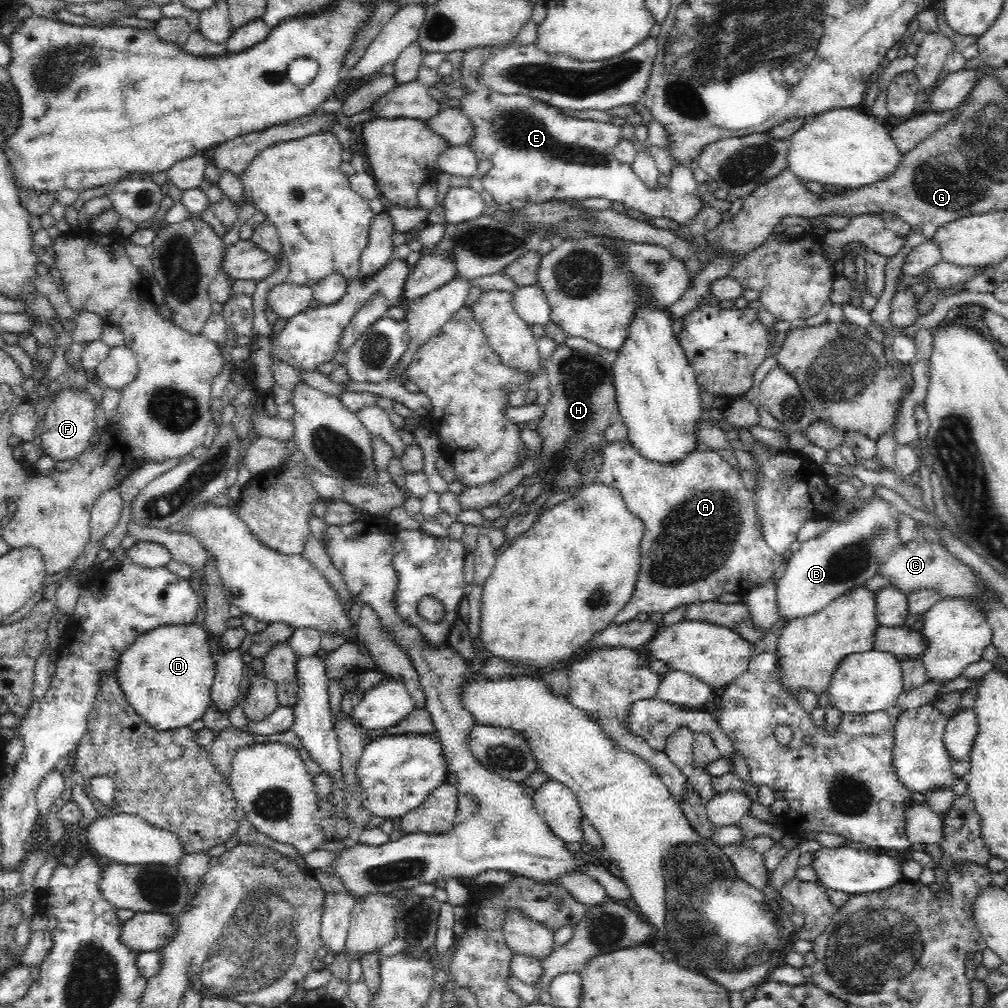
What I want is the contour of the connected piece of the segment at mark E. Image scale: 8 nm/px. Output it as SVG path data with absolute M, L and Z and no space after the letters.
M476 47L467 50L460 64L460 86L465 92L461 100L461 110L474 124L475 134L467 147L474 152L478 160L489 160L492 169L481 179L483 190L492 196L497 204L506 204L511 200L525 200L528 203L543 203L552 199L584 200L584 198L608 198L614 202L622 202L626 209L638 210L650 218L666 216L684 226L698 215L704 207L697 194L699 182L694 179L689 167L677 167L673 180L667 188L648 188L648 185L634 173L630 164L620 162L613 153L614 147L621 141L622 129L614 123L578 119L566 116L558 107L534 97L523 94L505 95L488 90L475 82L475 69L493 49Z

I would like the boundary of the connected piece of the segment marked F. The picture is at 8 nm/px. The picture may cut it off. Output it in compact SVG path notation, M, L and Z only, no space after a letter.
M61 387L46 410L42 434L38 439L42 452L50 456L52 462L74 460L81 456L91 445L92 436L96 432L96 408L97 403L86 390Z

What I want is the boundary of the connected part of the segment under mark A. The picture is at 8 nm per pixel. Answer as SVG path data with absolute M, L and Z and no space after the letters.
M627 438L607 445L602 452L602 464L594 482L616 490L625 501L626 511L640 521L644 531L637 546L638 568L632 596L616 614L614 623L620 625L637 620L640 614L662 617L678 606L716 601L724 594L742 597L748 590L760 588L771 580L783 557L763 539L763 518L759 516L754 493L746 489L740 473L724 457L716 451L701 448L682 458L676 466L659 466L641 458Z

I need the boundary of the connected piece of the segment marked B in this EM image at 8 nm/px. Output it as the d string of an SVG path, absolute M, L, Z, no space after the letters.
M876 495L852 512L844 522L833 522L823 533L813 539L809 539L800 544L800 549L794 552L787 560L787 566L776 585L776 604L780 618L784 620L794 620L796 617L808 616L809 613L820 612L825 605L830 604L836 597L848 592L849 589L856 588L857 585L864 584L870 580L882 564L888 560L892 552L896 552L904 543L898 537L897 521L898 512L892 508L892 504L887 503L882 497Z

